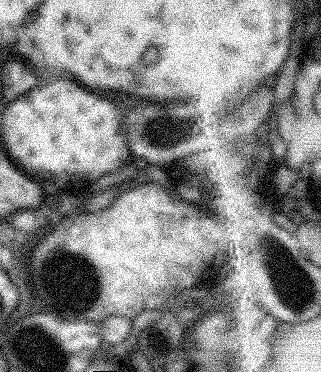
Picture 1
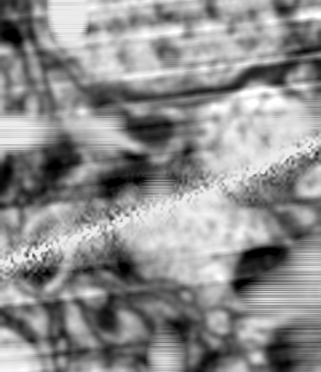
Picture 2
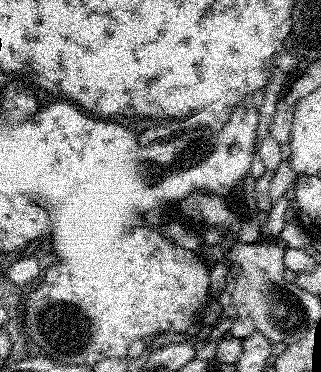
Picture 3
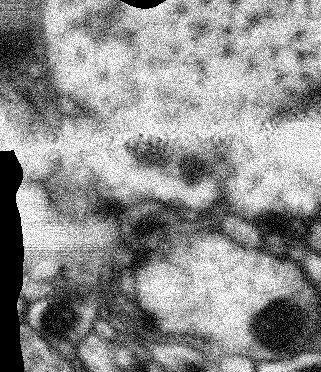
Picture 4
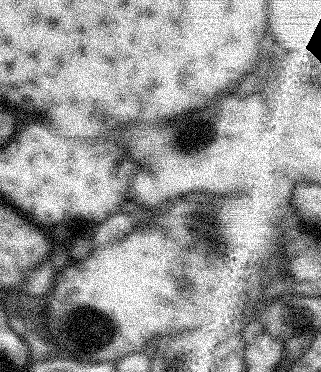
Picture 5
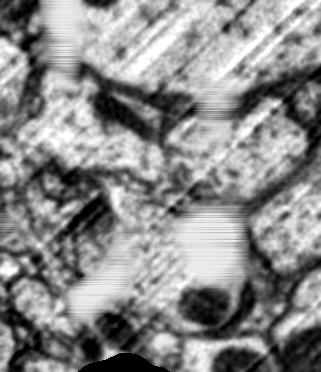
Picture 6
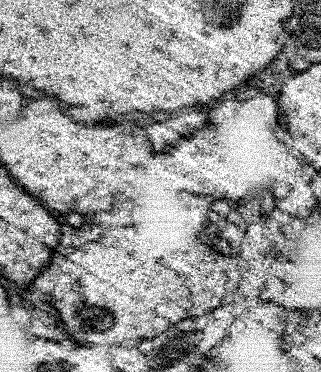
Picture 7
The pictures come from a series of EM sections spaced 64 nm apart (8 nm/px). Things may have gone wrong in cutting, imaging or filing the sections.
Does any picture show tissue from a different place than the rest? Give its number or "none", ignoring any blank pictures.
none

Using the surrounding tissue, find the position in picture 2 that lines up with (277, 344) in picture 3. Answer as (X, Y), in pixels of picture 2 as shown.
(46, 294)

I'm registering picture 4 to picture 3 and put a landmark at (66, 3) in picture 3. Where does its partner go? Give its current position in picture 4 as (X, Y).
(269, 21)

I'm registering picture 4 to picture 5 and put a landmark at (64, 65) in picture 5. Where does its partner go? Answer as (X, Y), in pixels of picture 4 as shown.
(247, 62)

